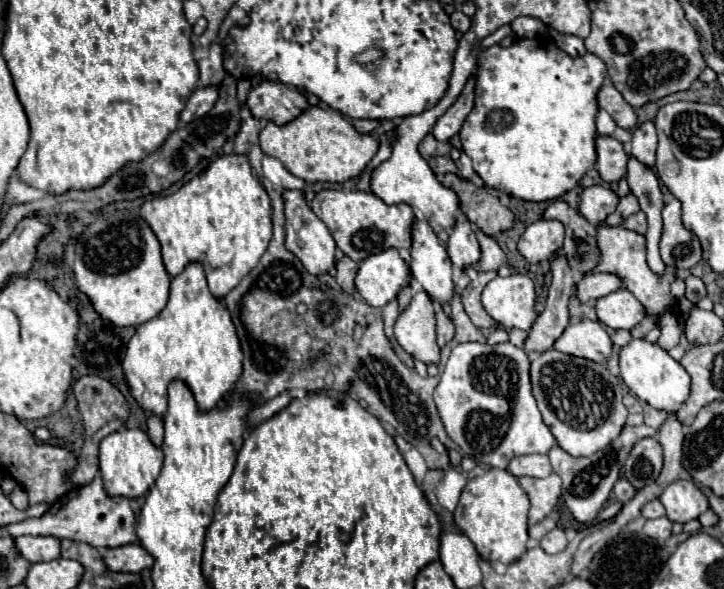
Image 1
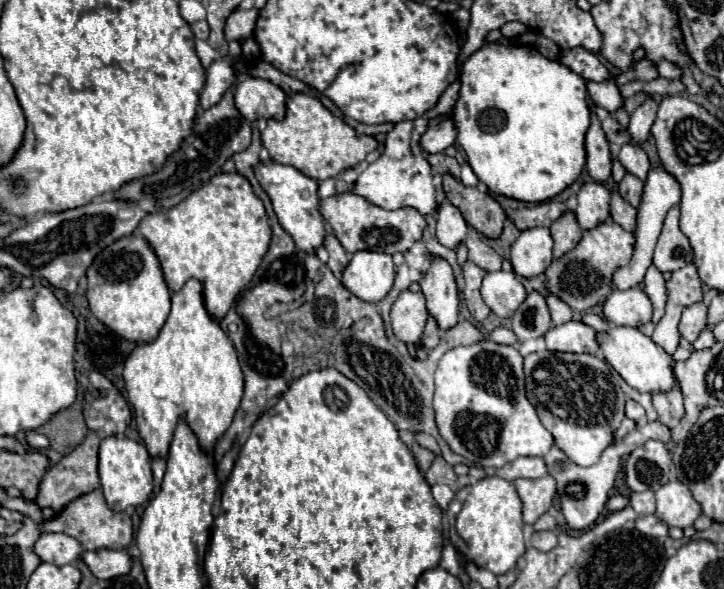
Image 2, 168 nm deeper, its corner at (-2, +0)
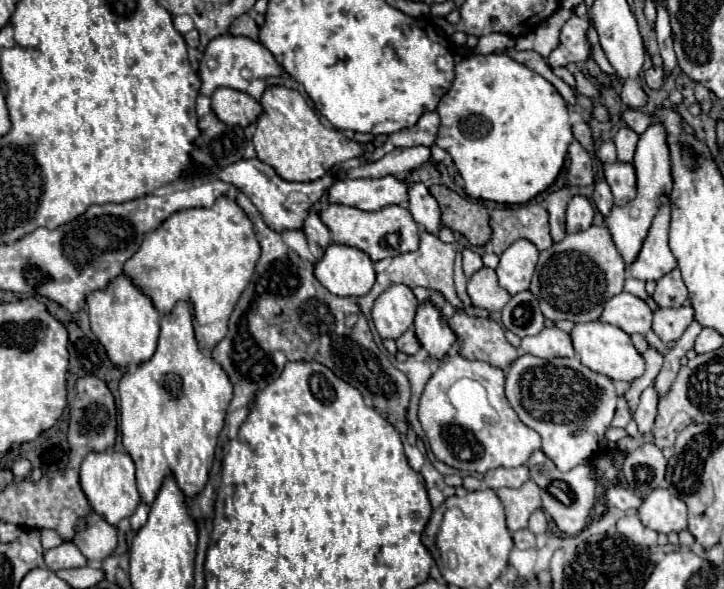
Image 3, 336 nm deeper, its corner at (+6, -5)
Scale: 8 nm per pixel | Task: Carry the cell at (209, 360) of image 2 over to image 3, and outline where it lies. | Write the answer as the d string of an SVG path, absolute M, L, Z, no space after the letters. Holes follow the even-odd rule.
M180 301L168 315L162 315L162 327L160 327L156 353L152 355L150 361L128 371L120 379L118 391L120 391L122 445L136 465L136 485L138 485L140 499L146 505L152 505L164 479L172 477L178 489L184 493L186 501L190 503L204 489L208 481L208 471L214 459L216 439L224 427L226 409L232 399L232 383L228 381L228 375L224 373L224 369L198 347L194 339L194 331L192 331L192 313L188 303Z

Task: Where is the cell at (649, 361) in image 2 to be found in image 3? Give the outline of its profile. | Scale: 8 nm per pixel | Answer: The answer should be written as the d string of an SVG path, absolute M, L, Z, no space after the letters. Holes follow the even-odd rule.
M602 321L576 323L570 331L570 339L582 365L586 365L588 369L600 375L606 375L610 379L620 379L620 381L632 381L644 373L644 367L646 367L644 357L638 355L638 351L634 349L630 335L614 325L606 325Z

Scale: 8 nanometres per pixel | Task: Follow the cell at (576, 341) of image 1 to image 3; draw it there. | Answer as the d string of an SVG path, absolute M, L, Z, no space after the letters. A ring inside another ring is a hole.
M544 327L538 335L522 339L522 351L534 357L574 357L574 347L570 335L560 331L558 327Z

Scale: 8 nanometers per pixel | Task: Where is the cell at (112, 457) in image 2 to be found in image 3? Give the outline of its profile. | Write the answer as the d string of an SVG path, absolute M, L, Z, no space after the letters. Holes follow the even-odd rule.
M116 451L88 453L80 467L80 487L90 507L100 517L104 517L110 525L118 525L120 519L130 517L140 503L140 495L136 489L136 477L134 477L134 461L128 453L116 453Z

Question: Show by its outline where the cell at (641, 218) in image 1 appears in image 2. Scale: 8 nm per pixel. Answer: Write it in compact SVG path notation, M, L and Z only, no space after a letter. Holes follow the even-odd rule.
M612 192L612 204L610 204L610 216L616 224L620 224L624 230L634 232L636 230L636 208L622 200L618 192Z

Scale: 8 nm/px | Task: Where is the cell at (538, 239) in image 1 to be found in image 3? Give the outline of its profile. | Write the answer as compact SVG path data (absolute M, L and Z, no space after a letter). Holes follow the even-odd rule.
M520 239L520 241L512 243L500 255L500 263L496 267L498 283L510 295L526 291L530 287L530 279L534 275L536 261L538 261L538 249L530 241Z

